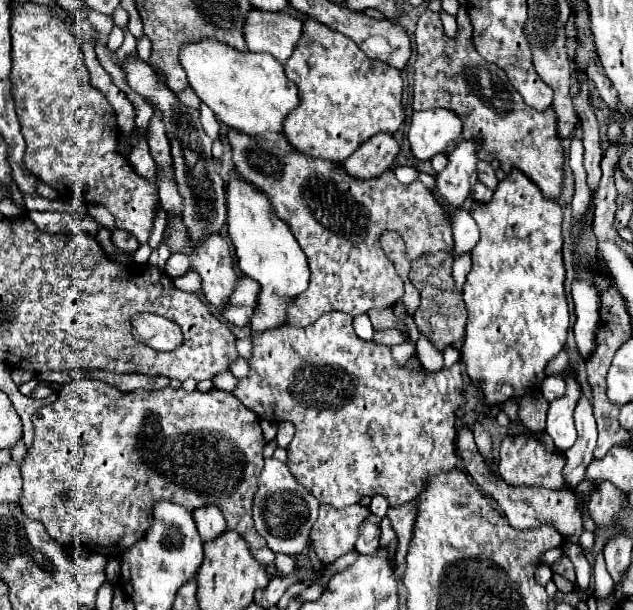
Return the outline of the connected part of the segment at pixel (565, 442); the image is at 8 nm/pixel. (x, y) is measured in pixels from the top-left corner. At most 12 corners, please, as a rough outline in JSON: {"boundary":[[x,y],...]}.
{"boundary":[[566,377],[562,397],[550,401],[546,433],[558,451],[576,441],[574,409],[582,387]]}

